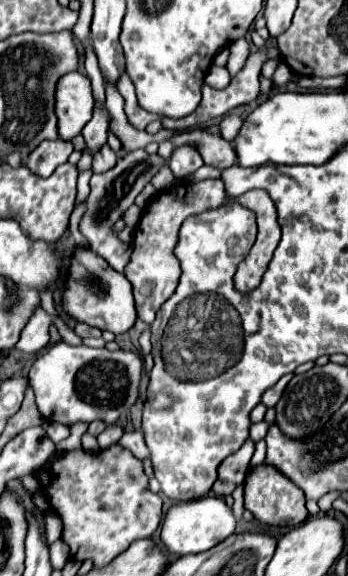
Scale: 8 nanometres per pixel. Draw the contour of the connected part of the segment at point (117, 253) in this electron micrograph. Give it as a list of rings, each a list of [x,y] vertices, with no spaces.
[[[136,149],[132,153],[126,153],[124,157],[118,159],[116,167],[112,167],[106,173],[100,175],[92,175],[90,179],[90,197],[88,197],[88,211],[80,223],[80,231],[86,235],[86,239],[90,241],[90,249],[100,255],[112,269],[116,269],[118,273],[124,271],[124,267],[130,261],[130,247],[126,243],[122,243],[114,233],[112,233],[112,225],[122,217],[122,213],[134,203],[134,199],[140,195],[140,191],[144,189],[146,183],[150,183],[150,179],[162,169],[162,165],[168,165],[168,159],[162,159],[158,153],[156,155],[148,155],[144,149]]]

